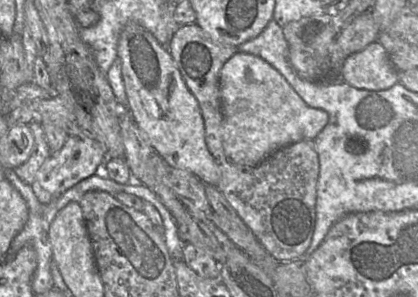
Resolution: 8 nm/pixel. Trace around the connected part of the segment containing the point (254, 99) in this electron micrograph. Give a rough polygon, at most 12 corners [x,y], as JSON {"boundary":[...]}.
{"boundary":[[236,51],[219,77],[223,149],[254,167],[314,140],[309,107],[262,58]]}

